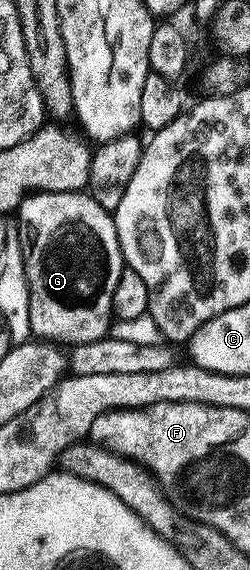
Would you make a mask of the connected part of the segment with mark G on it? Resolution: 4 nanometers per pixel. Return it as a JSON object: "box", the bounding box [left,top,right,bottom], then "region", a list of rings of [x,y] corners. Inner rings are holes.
{"box":[18,192,126,348],"region":[[[39,192],[28,195],[20,202],[18,211],[19,221],[32,233],[32,243],[27,243],[26,257],[24,259],[24,267],[26,268],[26,280],[28,281],[28,291],[30,292],[30,328],[33,335],[40,340],[49,340],[56,344],[65,344],[69,342],[69,347],[75,348],[82,344],[90,344],[91,342],[99,342],[101,338],[109,333],[110,327],[114,321],[112,313],[112,301],[114,300],[114,288],[118,288],[118,280],[126,272],[126,263],[124,261],[124,253],[120,250],[120,241],[118,240],[118,232],[116,231],[115,217],[106,208],[102,208],[102,204],[98,204],[98,200],[94,200],[91,194],[87,192]]]}

